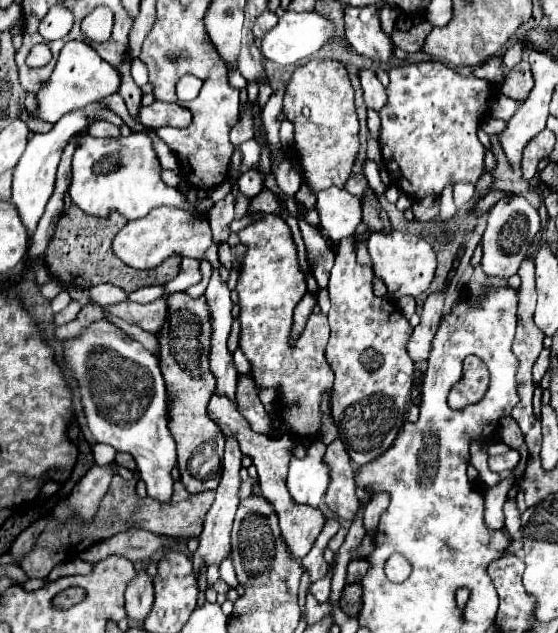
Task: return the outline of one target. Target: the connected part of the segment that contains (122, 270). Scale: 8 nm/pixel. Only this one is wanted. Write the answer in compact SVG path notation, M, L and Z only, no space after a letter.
M70 206L60 216L56 234L46 248L46 266L48 266L50 274L64 288L92 288L96 284L110 282L126 292L138 290L144 286L166 284L168 280L176 278L176 274L180 270L180 258L176 258L176 256L168 258L156 270L134 270L112 254L112 238L120 228L124 228L124 222L126 222L126 218L120 214L114 214L114 212L110 218L94 218L94 216L84 214L80 208Z

